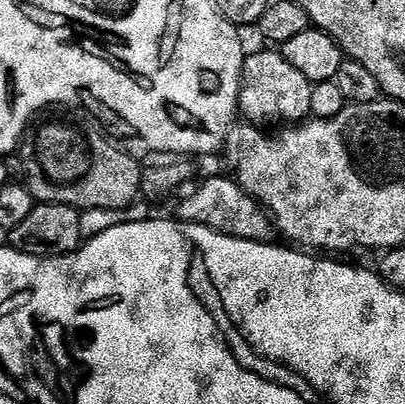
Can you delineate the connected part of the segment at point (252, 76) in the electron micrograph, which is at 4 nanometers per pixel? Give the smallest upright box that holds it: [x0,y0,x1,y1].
[238,47,314,127]

